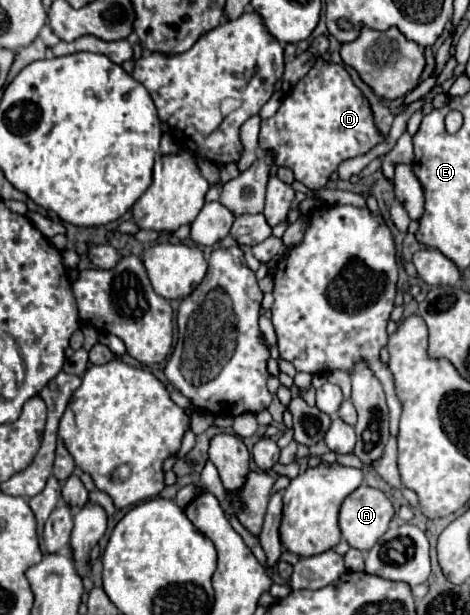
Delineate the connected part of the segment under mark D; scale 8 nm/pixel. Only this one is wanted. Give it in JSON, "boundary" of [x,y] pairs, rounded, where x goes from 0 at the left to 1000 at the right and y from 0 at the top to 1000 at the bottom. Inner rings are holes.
{"boundary":[[[677,93],[664,112],[655,115],[655,122],[604,154],[587,187],[553,200],[553,242],[574,246],[591,272],[617,272],[630,294],[647,298],[660,307],[694,304],[702,281],[711,281],[728,262],[762,252],[779,252],[796,236],[804,236],[817,226],[821,220],[813,220],[796,203],[796,187],[783,161],[749,135],[745,119],[728,106],[689,99],[685,93]]]}

